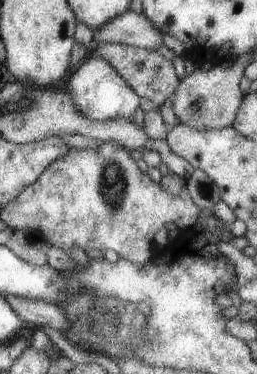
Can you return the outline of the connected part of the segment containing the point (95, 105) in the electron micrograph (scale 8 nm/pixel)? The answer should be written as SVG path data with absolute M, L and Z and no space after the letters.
M89 56L71 74L70 82L66 83L68 92L74 100L74 106L80 114L86 114L90 120L110 120L110 118L128 118L131 120L134 112L140 108L140 97L134 89L104 60Z

